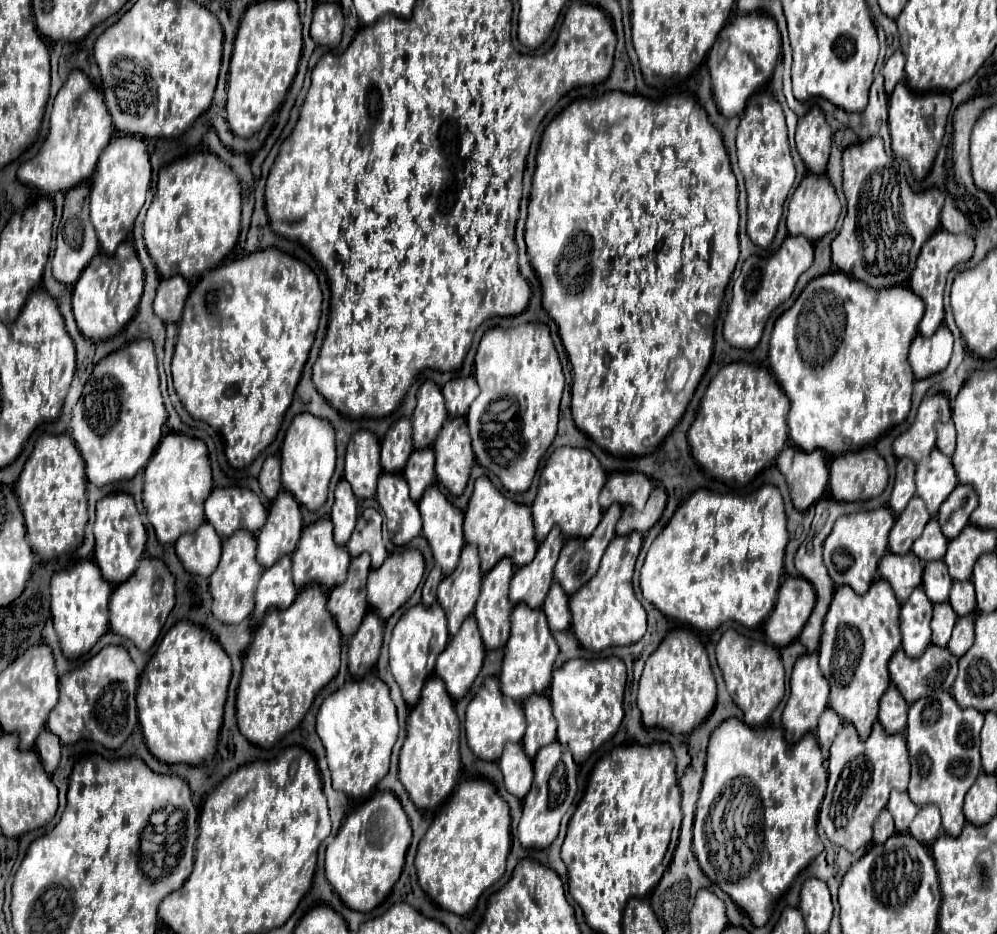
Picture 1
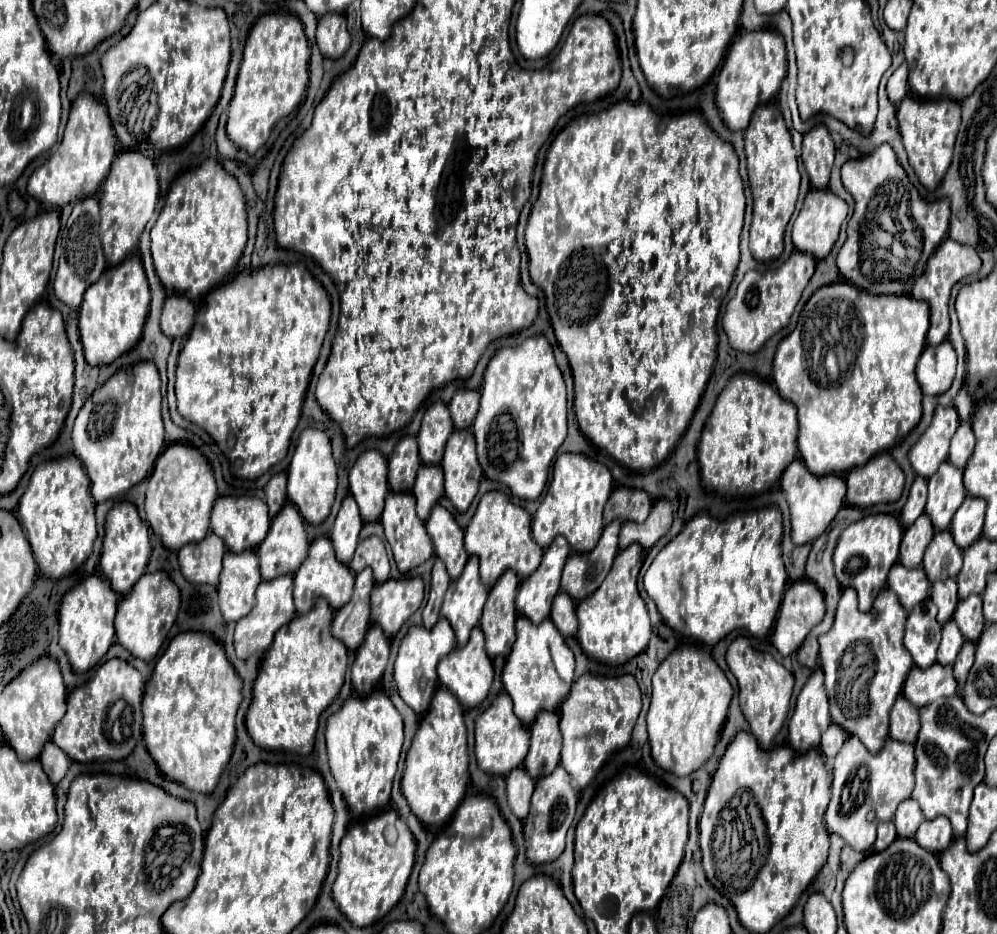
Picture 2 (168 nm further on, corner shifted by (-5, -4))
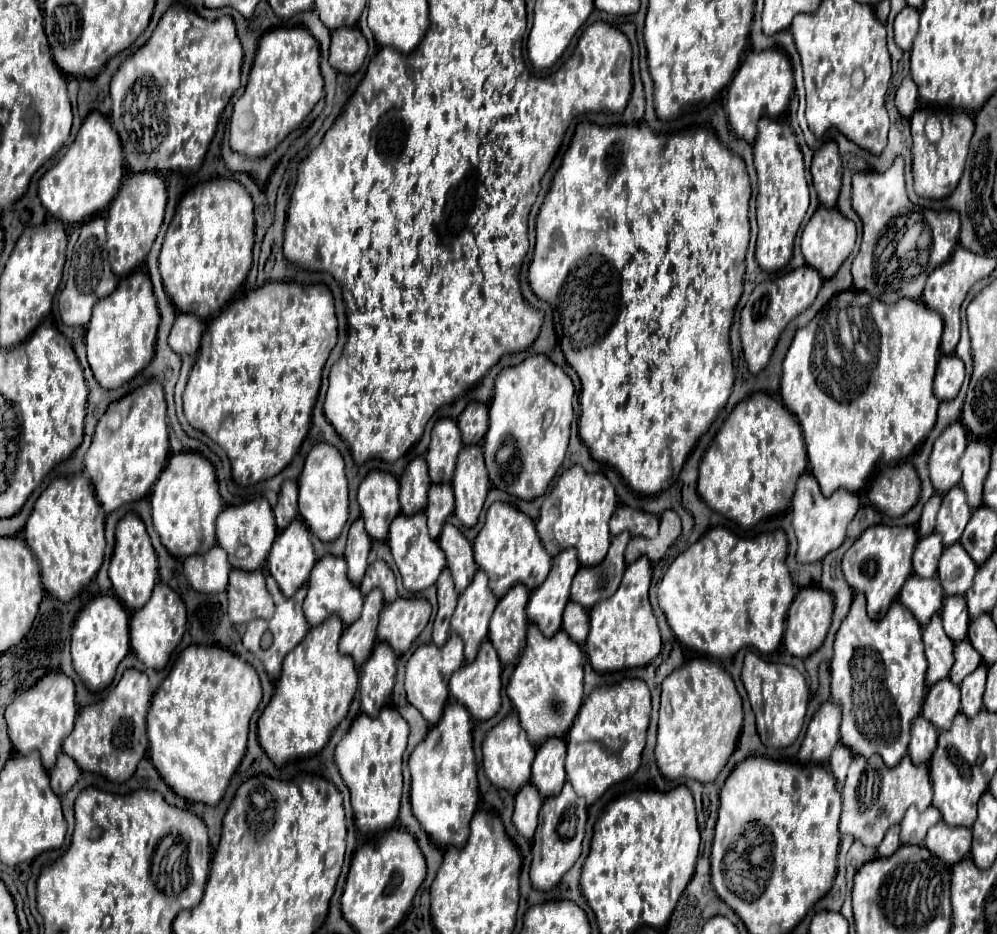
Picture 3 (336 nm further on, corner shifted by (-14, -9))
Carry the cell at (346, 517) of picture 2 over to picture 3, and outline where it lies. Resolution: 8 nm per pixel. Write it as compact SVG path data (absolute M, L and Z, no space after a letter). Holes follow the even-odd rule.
M360 517L350 525L346 553L344 553L344 559L348 563L348 579L354 585L360 585L360 579L366 571L366 565L368 565L366 557L368 557L370 545L372 545L372 539L364 529L364 519Z

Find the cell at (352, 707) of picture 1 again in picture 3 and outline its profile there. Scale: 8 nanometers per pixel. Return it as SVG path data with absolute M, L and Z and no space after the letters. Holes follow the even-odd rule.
M384 707L378 717L360 713L336 747L334 763L350 789L354 821L364 835L384 831L396 823L402 795L402 755L408 733L410 725L406 719L394 707Z

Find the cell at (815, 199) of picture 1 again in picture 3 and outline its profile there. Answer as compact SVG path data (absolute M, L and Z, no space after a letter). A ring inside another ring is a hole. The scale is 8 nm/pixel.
M820 205L802 231L802 255L810 267L816 267L820 275L824 275L824 279L830 279L838 271L844 259L852 253L854 243L856 243L856 225L848 217L840 215L836 207L828 209Z

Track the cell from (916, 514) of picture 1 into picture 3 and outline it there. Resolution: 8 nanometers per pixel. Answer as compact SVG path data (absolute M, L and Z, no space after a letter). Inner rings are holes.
M930 533L922 537L914 549L912 567L918 577L934 577L938 569L938 559L944 551L944 543L938 533Z

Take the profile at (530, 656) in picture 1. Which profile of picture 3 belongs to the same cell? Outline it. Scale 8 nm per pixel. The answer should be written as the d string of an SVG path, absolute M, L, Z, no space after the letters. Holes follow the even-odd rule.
M532 625L528 629L526 649L510 677L506 691L514 709L518 711L522 729L536 747L548 737L566 735L584 699L582 649L572 643L564 631L558 631L548 639L536 629L536 625Z

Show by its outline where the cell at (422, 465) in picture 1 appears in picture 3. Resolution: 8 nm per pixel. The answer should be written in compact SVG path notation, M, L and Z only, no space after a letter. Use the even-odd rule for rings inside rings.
M434 483L428 491L428 531L432 539L438 539L446 517L454 511L454 491L450 483Z

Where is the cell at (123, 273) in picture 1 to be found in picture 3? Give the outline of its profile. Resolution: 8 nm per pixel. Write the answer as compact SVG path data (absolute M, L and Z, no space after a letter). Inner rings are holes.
M144 271L122 277L116 291L108 295L108 299L96 303L86 331L86 349L94 377L104 389L118 389L150 363L154 355L158 323L160 313L156 297L152 295L152 283Z

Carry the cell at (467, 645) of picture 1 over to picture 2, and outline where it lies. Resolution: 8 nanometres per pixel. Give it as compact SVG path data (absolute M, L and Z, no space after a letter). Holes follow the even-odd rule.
M477 626L471 632L471 638L469 638L467 646L455 648L447 658L443 658L443 662L439 662L439 684L443 688L451 690L459 698L459 702L463 702L465 708L475 708L487 698L491 682L493 682L493 666L491 666L491 660L489 660L487 652L485 652L483 632Z

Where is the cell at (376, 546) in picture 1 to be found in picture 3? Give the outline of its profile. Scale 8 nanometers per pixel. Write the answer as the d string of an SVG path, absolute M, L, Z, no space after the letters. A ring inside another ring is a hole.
M382 559L374 561L372 565L368 565L368 571L364 573L364 579L360 583L360 591L366 595L370 589L374 587L380 587L384 591L384 599L386 603L394 601L398 597L398 591L396 591L396 577L394 577L394 571L390 569L390 565Z

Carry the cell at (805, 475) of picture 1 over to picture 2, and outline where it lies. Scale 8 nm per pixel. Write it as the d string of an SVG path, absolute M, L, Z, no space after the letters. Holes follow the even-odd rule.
M793 460L791 466L787 466L787 470L781 476L781 490L785 492L789 514L791 514L793 544L803 546L803 544L811 544L813 540L817 540L833 522L833 518L845 504L847 486L845 486L845 480L835 474L831 474L831 478L815 478L803 466L801 460Z

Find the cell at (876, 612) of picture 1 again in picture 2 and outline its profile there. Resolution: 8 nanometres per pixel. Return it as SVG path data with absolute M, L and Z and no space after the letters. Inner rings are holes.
M845 588L829 632L819 636L819 660L825 674L825 688L831 700L833 724L861 738L871 754L877 754L889 736L889 710L915 666L903 644L907 610L893 590L885 588L867 612L859 612L855 588Z

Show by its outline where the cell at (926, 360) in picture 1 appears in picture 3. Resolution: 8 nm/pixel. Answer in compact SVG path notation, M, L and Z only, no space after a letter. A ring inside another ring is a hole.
M942 355L934 379L934 395L938 397L938 401L954 399L962 387L964 375L966 375L966 367L960 357Z

